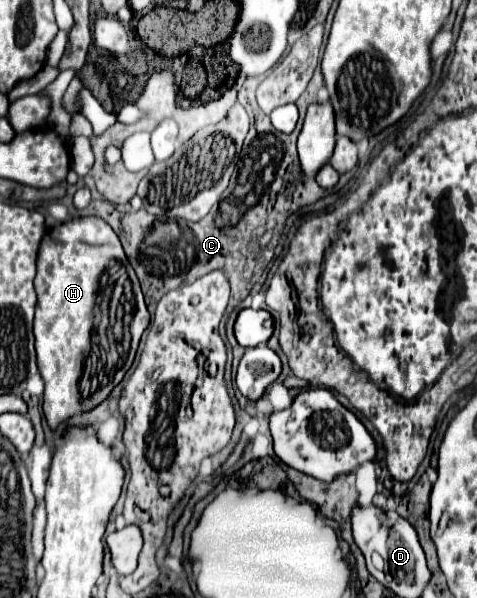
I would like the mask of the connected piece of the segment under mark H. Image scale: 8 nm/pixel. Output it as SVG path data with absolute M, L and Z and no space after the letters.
M99 217L73 219L51 227L41 243L35 277L37 309L33 333L37 367L45 381L43 415L53 431L73 415L87 411L83 399L79 399L79 375L83 375L83 363L91 353L91 327L99 277L111 259L119 259L125 269L131 271L117 235Z

